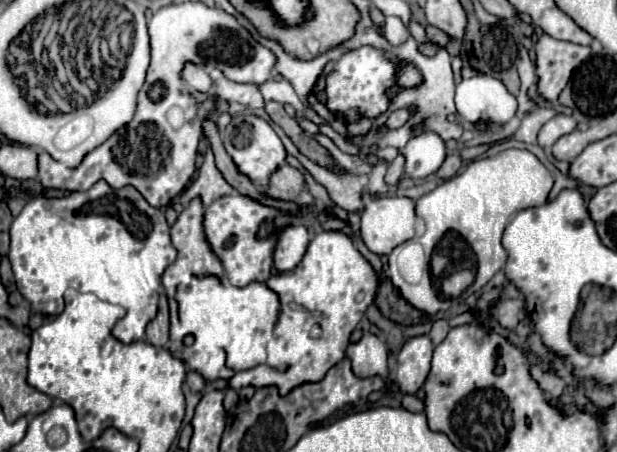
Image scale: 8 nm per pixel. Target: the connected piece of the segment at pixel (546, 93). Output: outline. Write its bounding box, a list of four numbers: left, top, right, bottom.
[535,34,591,102]

